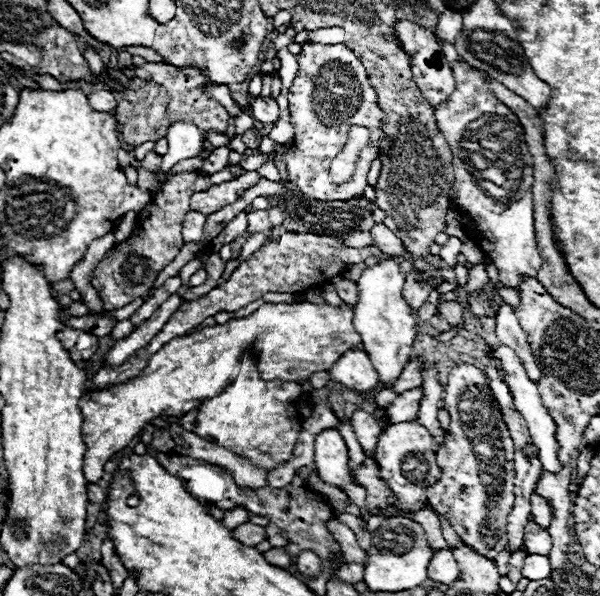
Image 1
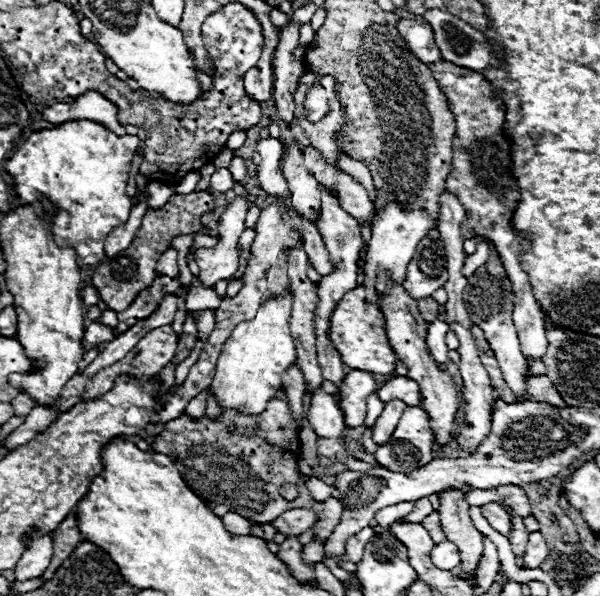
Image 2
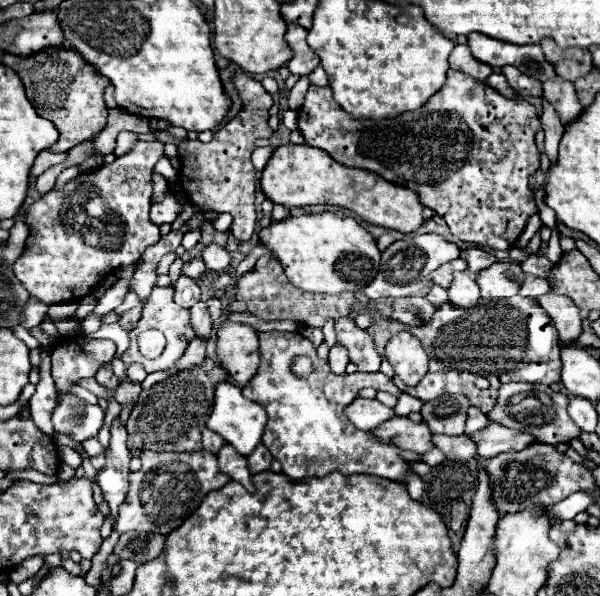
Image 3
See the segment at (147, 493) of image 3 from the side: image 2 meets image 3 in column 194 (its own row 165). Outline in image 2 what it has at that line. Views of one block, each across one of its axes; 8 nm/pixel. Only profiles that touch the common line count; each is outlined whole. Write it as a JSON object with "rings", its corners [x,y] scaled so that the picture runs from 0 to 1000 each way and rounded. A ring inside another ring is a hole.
{"rings":[[[733,101],[720,107],[720,128],[727,131],[737,158],[743,158],[747,178],[760,205],[760,225],[753,238],[753,252],[757,252],[753,285],[743,302],[743,319],[750,319],[777,349],[770,393],[777,403],[797,393],[823,409],[843,450],[843,460],[853,473],[853,490],[857,490],[853,534],[863,554],[873,597],[903,604],[913,581],[907,530],[887,497],[880,460],[867,450],[867,440],[863,440],[863,426],[877,419],[883,409],[863,399],[850,379],[850,366],[860,352],[867,326],[857,299],[850,295],[850,242],[833,225],[840,211],[840,178],[833,168],[820,164],[817,138],[803,124],[793,124],[790,117],[773,117],[767,111],[753,111],[750,104]]]}

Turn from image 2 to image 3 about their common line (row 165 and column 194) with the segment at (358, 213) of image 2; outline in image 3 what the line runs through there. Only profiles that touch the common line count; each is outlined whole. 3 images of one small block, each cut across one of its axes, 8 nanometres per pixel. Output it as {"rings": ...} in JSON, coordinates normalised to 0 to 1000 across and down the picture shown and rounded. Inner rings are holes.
{"rings":[[[330,507],[317,517],[317,527],[320,527],[320,547],[327,554],[327,564],[350,564],[350,554],[353,554],[353,537],[350,537],[350,527],[347,527],[347,517],[340,507]]]}

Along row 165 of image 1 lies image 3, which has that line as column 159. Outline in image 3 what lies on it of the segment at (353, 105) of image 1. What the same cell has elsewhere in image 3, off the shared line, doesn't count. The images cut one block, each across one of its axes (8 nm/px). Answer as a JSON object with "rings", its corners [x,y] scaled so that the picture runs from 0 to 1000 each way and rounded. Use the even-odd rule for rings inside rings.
{"rings":[[[257,480],[253,493],[247,497],[247,510],[237,517],[237,534],[230,537],[227,550],[217,554],[217,581],[213,581],[213,587],[203,594],[203,604],[207,604],[210,614],[220,611],[220,607],[230,607],[230,611],[237,611],[237,614],[243,617],[243,624],[260,624],[260,621],[283,621],[283,617],[290,614],[290,607],[303,601],[307,587],[313,584],[313,574],[327,564],[327,557],[323,557],[323,550],[320,550],[320,544],[317,544],[317,523],[313,523],[310,517],[290,510],[287,493],[290,493],[290,483],[287,483],[287,480],[280,480],[280,483]],[[250,550],[267,554],[267,557],[277,564],[277,570],[280,570],[280,577],[277,577],[270,597],[260,601],[260,604],[247,604],[247,601],[240,601],[240,597],[233,594],[233,587],[230,587],[230,570],[227,570],[233,557],[250,554]]]}

